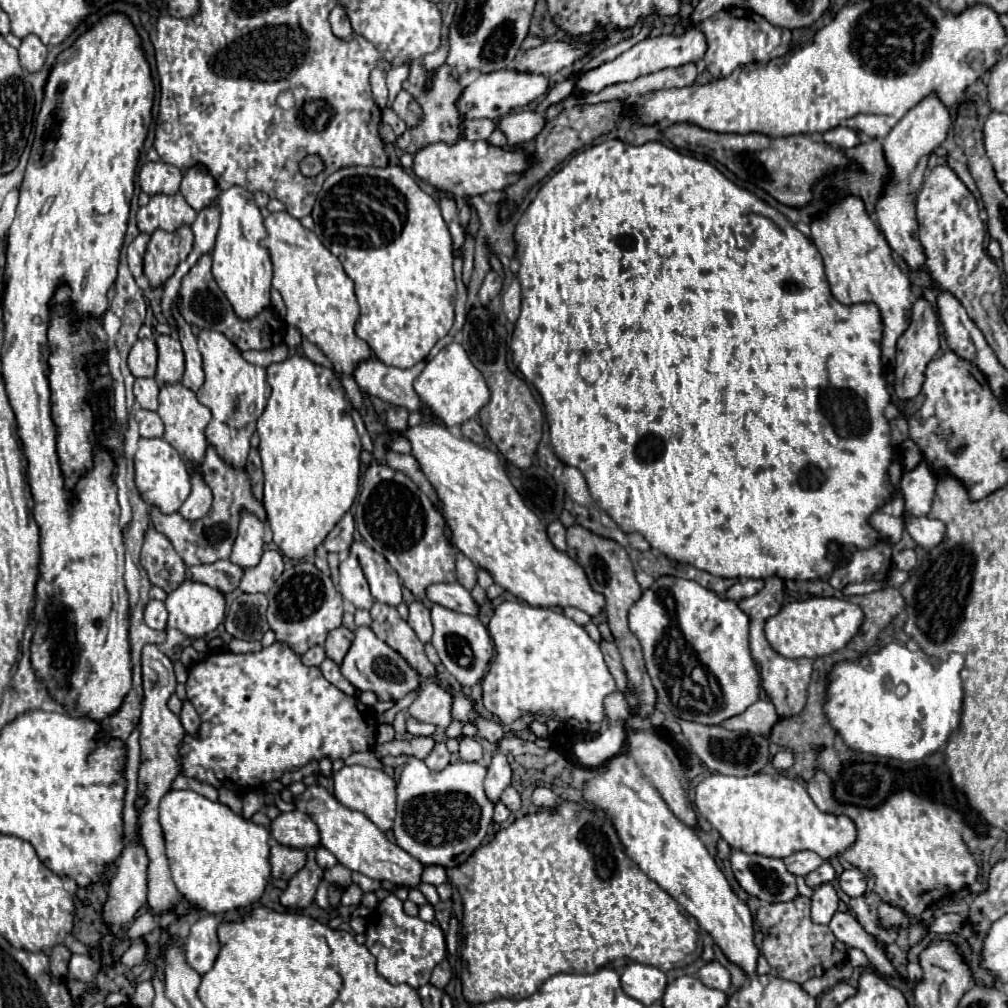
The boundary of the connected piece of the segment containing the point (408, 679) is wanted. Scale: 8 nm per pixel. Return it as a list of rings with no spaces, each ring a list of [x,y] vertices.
[[[359,627],[355,631],[353,645],[341,663],[341,673],[359,691],[373,691],[381,701],[403,699],[409,691],[417,689],[421,683],[415,669],[411,669],[407,661],[397,651],[393,651],[387,643],[383,643],[369,627]]]

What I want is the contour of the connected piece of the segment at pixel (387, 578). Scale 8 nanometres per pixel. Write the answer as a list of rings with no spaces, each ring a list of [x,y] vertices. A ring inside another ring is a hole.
[[[353,543],[351,553],[357,555],[375,601],[397,607],[403,601],[403,587],[399,575],[395,573],[395,569],[391,569],[387,559],[365,543]]]

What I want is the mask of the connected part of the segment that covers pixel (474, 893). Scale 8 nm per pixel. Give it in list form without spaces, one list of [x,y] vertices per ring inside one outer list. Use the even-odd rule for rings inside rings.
[[[561,803],[553,809],[543,809],[543,811],[537,811],[533,815],[523,815],[521,819],[513,821],[507,829],[501,829],[491,843],[479,847],[463,865],[447,869],[447,879],[449,879],[451,885],[455,885],[459,889],[461,901],[463,901],[461,925],[463,925],[463,931],[465,931],[465,947],[463,947],[461,955],[463,955],[465,971],[461,973],[461,985],[463,985],[463,997],[469,1005],[489,1003],[489,1001],[497,1001],[497,999],[519,1001],[519,999],[533,995],[553,975],[559,975],[559,973],[593,973],[593,971],[601,969],[603,965],[609,967],[609,969],[615,969],[615,971],[621,971],[621,967],[625,967],[629,963],[651,965],[651,967],[657,967],[657,969],[663,969],[663,971],[687,967],[689,963],[693,963],[697,943],[701,947],[701,927],[695,921],[695,917],[691,917],[687,911],[683,911],[683,907],[667,891],[663,891],[655,881],[651,881],[627,857],[623,847],[619,851],[619,837],[613,829],[611,821],[607,821],[607,817],[603,817],[601,813],[587,811],[577,803]]]

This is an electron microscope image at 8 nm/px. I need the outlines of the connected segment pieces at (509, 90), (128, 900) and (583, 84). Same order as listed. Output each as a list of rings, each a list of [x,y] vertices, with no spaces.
[[[507,67],[501,71],[485,73],[477,81],[469,83],[459,99],[459,111],[463,113],[465,119],[481,119],[481,117],[499,119],[499,117],[507,115],[511,109],[519,109],[519,107],[529,105],[531,101],[545,95],[547,91],[549,91],[549,77],[547,75],[525,73],[525,71],[517,71],[517,69]]]
[[[125,839],[123,841],[123,851],[121,857],[117,861],[117,875],[115,879],[109,883],[109,899],[103,907],[103,917],[107,923],[113,923],[113,933],[117,933],[123,925],[131,923],[139,911],[147,905],[147,889],[149,889],[149,879],[147,879],[147,869],[149,869],[149,857],[147,851],[139,841],[131,841]]]
[[[687,29],[685,33],[681,35],[659,35],[659,37],[647,37],[643,41],[639,41],[635,47],[631,47],[629,51],[621,53],[615,61],[609,61],[609,63],[603,63],[601,67],[593,69],[593,71],[587,71],[579,77],[579,83],[575,87],[575,93],[579,91],[591,91],[591,93],[597,93],[601,91],[603,87],[607,85],[613,85],[613,83],[621,83],[621,81],[633,81],[637,77],[643,77],[643,75],[649,75],[649,73],[657,73],[661,69],[667,69],[667,67],[681,67],[681,65],[687,65],[687,63],[699,63],[703,57],[705,57],[705,51],[707,51],[707,43],[705,43],[705,37],[699,29]]]

